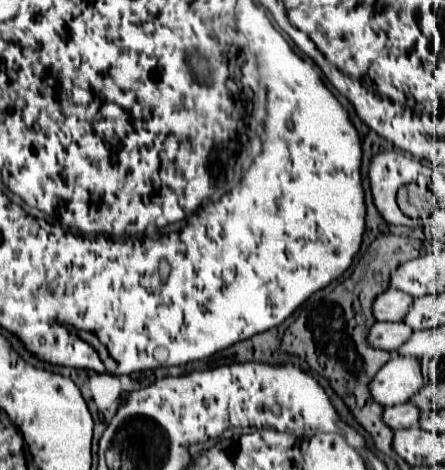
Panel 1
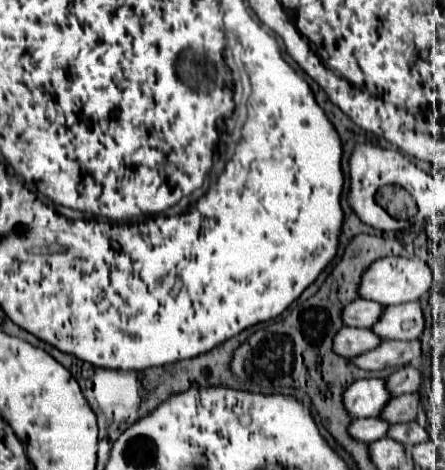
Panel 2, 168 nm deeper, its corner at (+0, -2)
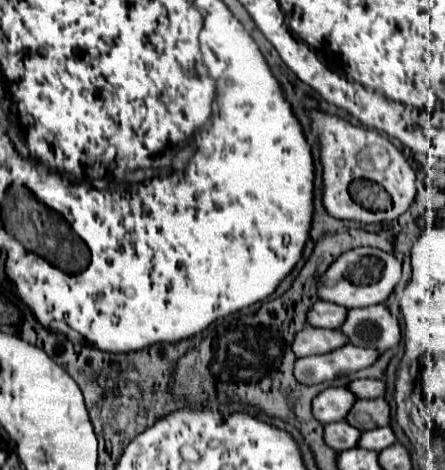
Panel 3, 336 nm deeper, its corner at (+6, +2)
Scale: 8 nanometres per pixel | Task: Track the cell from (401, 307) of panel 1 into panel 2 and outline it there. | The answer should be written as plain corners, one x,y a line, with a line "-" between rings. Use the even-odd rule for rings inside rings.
353,300
343,308
341,320
345,326
371,328
371,324
375,324
379,318
379,312
383,312
381,304
371,304
369,300

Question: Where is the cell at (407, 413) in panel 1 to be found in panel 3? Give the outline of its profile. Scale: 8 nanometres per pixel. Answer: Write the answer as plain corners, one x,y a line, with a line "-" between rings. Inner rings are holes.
341,420
341,422
331,422
325,426
325,442
337,450
337,452
343,452
343,450
349,450
349,448
355,448
357,446
357,440
361,438
361,430
359,428
353,428
349,422

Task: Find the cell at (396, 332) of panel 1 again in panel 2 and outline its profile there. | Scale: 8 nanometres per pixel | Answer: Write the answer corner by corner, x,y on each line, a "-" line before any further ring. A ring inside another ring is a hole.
345,326
333,338
333,352
343,358
355,358
379,344
381,344
381,340
375,338
375,334
371,334
371,330

